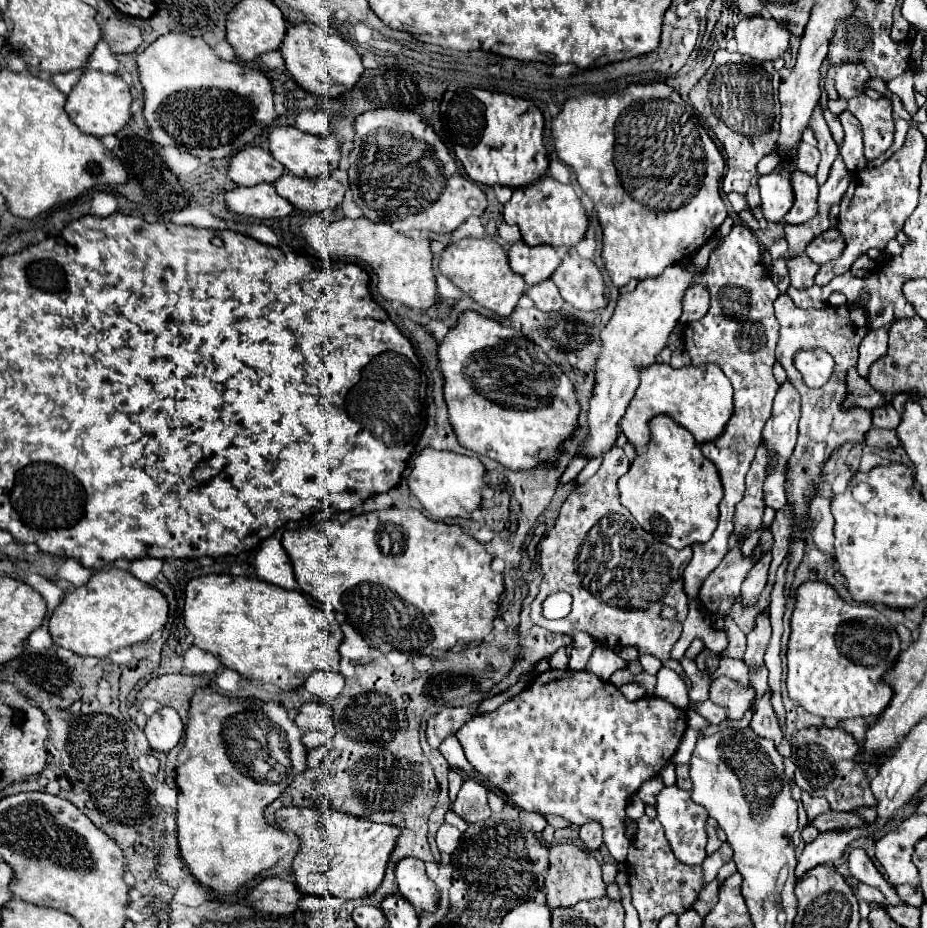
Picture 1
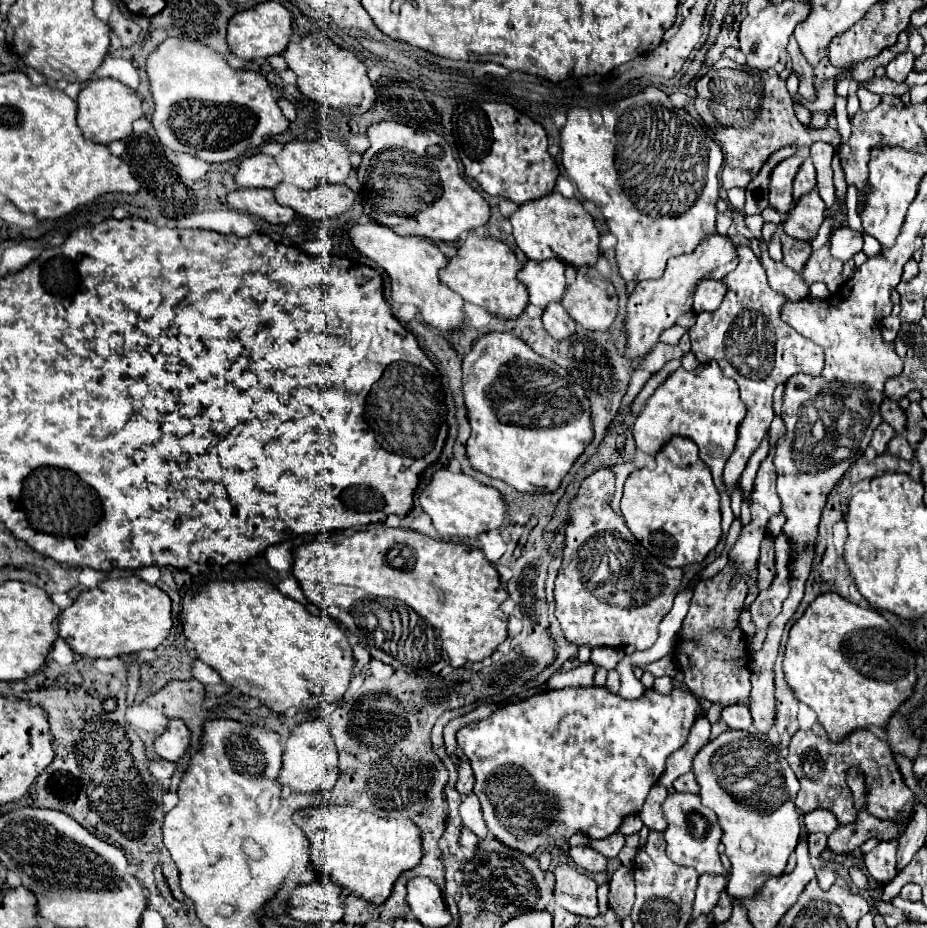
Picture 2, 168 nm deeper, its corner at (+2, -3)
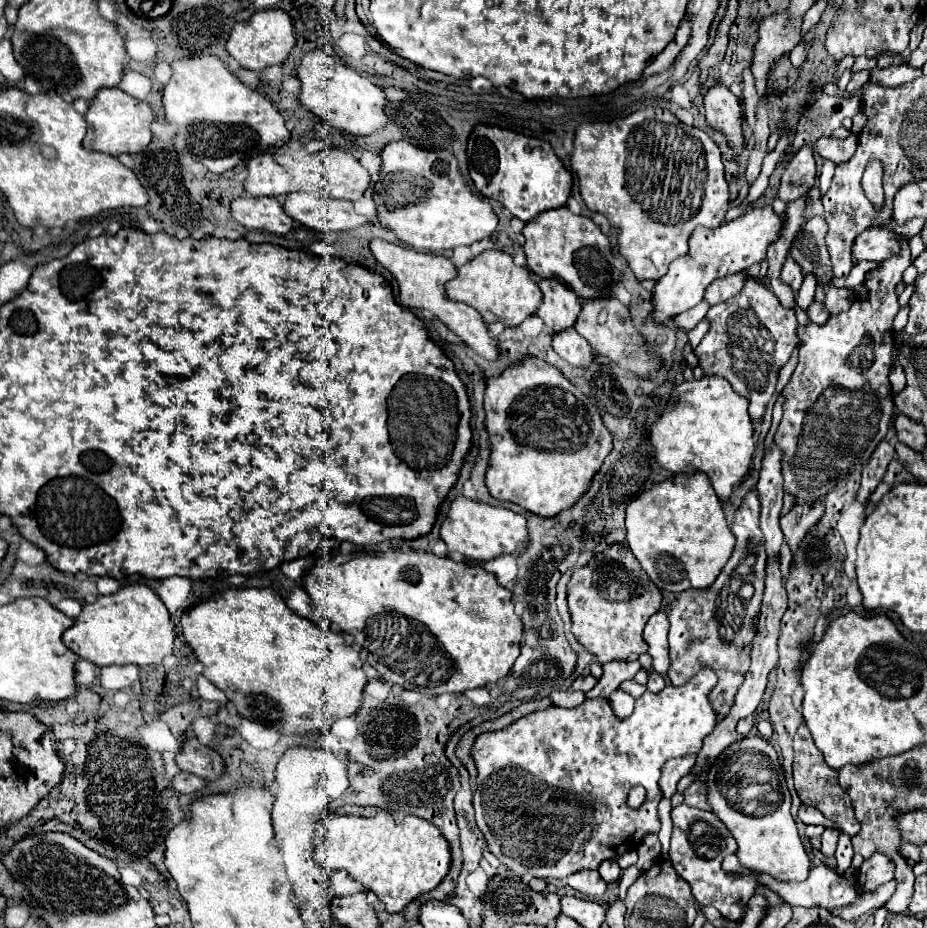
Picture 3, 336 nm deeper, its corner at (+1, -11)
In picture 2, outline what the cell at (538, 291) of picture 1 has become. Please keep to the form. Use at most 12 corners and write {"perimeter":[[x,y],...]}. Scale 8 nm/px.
{"perimeter":[[550,304],[542,322],[556,340],[568,340],[576,322],[562,304]]}

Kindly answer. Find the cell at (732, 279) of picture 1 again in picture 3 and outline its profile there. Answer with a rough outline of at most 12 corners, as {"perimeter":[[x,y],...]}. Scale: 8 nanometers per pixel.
{"perimeter":[[749,276],[695,348],[757,430],[799,344],[795,312]]}

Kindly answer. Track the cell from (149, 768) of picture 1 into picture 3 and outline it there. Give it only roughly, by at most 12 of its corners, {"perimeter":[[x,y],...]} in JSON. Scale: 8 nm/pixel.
{"perimeter":[[193,774],[171,778],[173,790],[191,794],[205,786],[205,780]]}

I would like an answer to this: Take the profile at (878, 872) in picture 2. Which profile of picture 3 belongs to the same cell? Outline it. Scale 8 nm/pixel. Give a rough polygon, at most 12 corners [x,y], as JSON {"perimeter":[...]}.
{"perimeter":[[885,854],[863,860],[857,886],[871,892],[893,880],[895,864]]}

